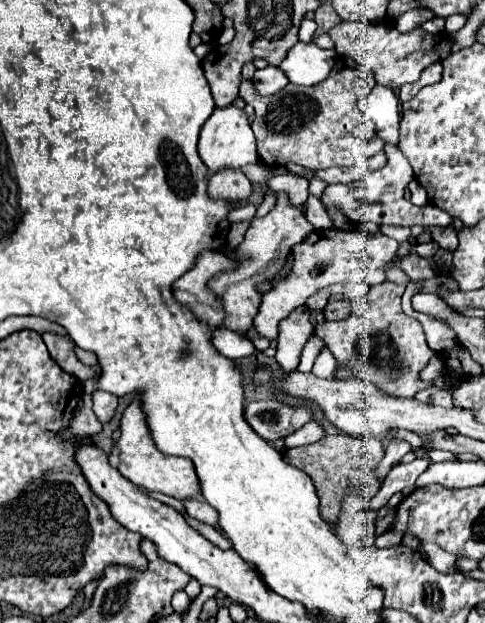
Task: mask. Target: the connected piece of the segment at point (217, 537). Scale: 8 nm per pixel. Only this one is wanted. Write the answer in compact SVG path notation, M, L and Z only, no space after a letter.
M187 518L187 522L189 522L193 528L197 528L199 534L203 534L203 536L205 536L211 544L215 544L217 548L223 548L223 550L229 550L229 548L231 548L231 542L229 542L219 530L215 530L213 526L209 526L209 524L201 524L201 522L193 520L193 518Z

